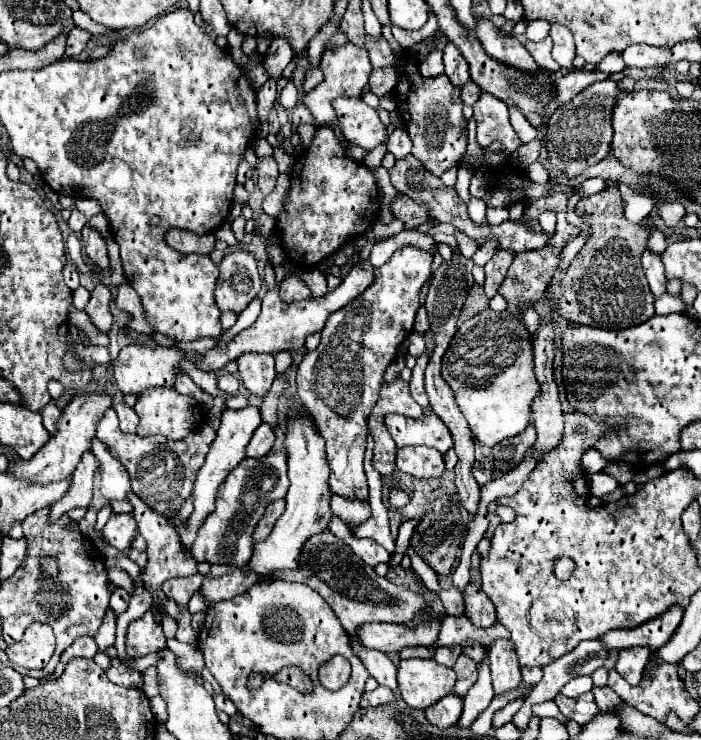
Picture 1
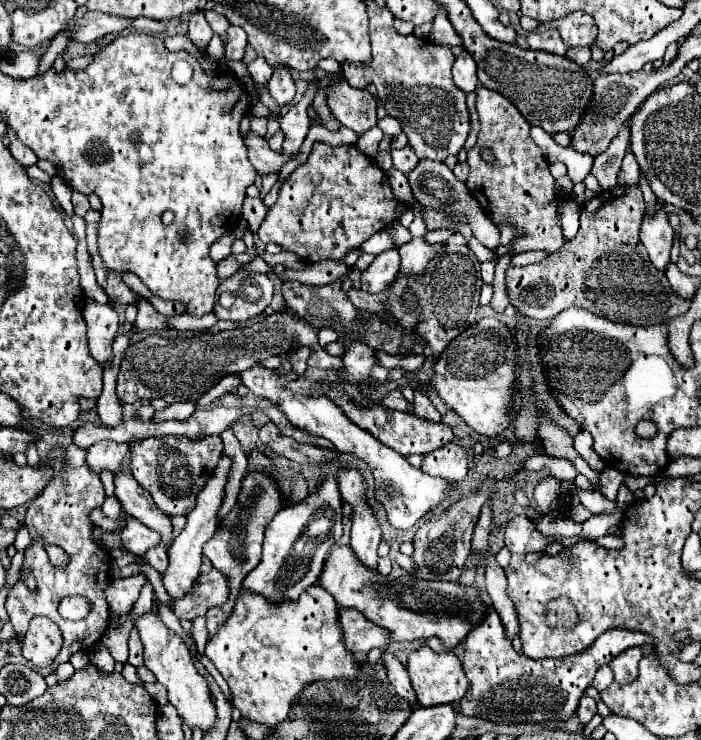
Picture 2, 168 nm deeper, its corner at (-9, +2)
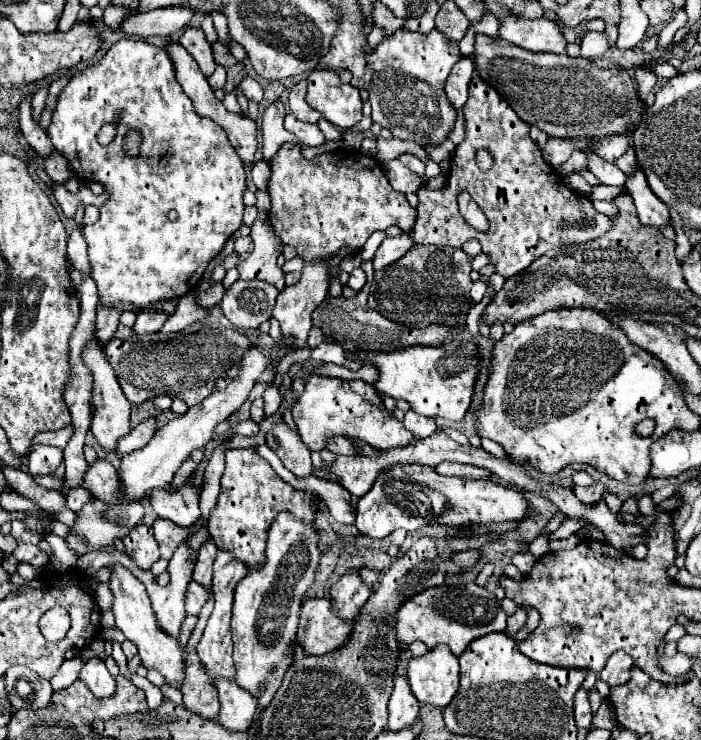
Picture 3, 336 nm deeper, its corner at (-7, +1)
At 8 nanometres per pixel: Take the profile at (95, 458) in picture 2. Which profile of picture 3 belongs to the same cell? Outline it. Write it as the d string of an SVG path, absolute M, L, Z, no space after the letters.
M155 419L143 421L141 425L137 425L135 429L131 429L125 437L121 437L121 439L117 441L115 453L117 453L119 457L123 457L123 455L129 455L129 453L135 451L135 449L145 447L145 445L149 443L149 439L153 437L153 433L155 433Z

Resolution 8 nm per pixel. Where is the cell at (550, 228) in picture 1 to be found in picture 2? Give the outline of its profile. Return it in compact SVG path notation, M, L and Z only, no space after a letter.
M529 251L521 254L515 255L510 263L511 266L525 266L527 264L541 262L541 260L545 259L549 256L548 252L543 251Z

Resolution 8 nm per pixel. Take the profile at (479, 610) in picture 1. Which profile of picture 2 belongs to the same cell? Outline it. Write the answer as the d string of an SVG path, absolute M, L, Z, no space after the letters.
M489 608L483 624L479 624L479 628L475 628L465 640L461 664L469 680L469 688L461 700L461 714L483 716L495 724L545 724L551 720L569 720L575 714L583 692L591 686L597 668L609 664L623 650L645 644L651 644L651 636L641 632L609 630L601 634L593 646L575 656L533 660L513 650L497 612Z

